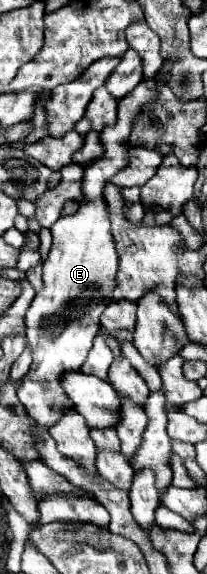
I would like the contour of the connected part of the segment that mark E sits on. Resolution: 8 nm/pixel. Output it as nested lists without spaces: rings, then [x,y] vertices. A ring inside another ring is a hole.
[[[169,58],[161,72],[155,78],[155,88],[151,90],[147,82],[139,82],[133,92],[119,100],[117,122],[103,128],[101,144],[103,158],[97,158],[83,166],[83,198],[77,200],[77,210],[73,214],[61,216],[53,226],[53,244],[49,256],[43,264],[43,288],[35,294],[27,314],[27,344],[33,352],[33,364],[27,376],[21,378],[17,388],[19,402],[25,406],[27,414],[41,426],[49,428],[59,420],[65,408],[71,408],[71,400],[65,396],[59,386],[59,376],[67,370],[79,370],[87,358],[87,352],[93,344],[95,334],[99,332],[99,316],[111,300],[111,290],[115,286],[115,276],[119,270],[119,254],[111,236],[109,206],[103,198],[103,188],[109,184],[115,172],[121,172],[127,166],[129,150],[133,148],[127,140],[131,138],[135,120],[147,104],[153,104],[159,98],[159,92],[167,80],[167,68],[175,64],[175,58]]]

